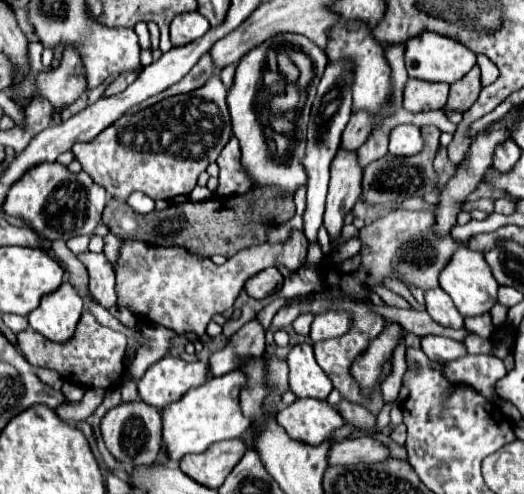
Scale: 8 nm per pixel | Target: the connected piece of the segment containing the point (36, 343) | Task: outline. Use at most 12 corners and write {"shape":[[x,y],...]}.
{"shape":[[87,310],[73,338],[17,334],[31,366],[85,388],[113,390],[125,376],[125,336]]}

